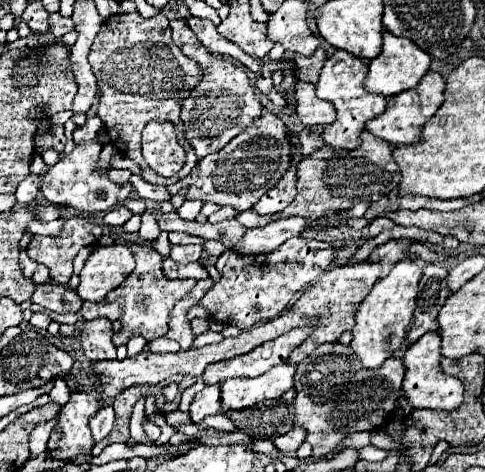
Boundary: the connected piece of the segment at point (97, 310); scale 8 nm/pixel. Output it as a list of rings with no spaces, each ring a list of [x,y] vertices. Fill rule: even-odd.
[[[131,245],[129,249],[133,251],[135,261],[137,261],[137,267],[131,273],[131,277],[127,277],[123,285],[113,289],[101,303],[83,303],[83,309],[79,311],[85,321],[99,319],[99,317],[107,317],[109,321],[119,321],[121,329],[113,335],[115,345],[125,345],[131,339],[131,335],[141,335],[147,341],[155,341],[167,335],[169,313],[173,305],[181,301],[185,295],[189,295],[195,285],[193,279],[187,279],[185,283],[167,281],[161,273],[161,255],[155,249],[145,247],[145,245]]]

